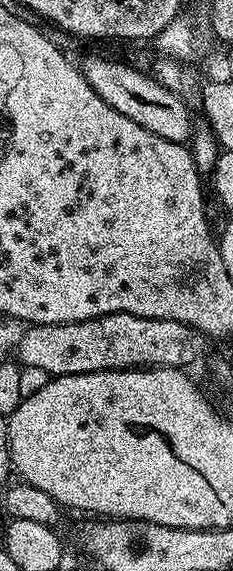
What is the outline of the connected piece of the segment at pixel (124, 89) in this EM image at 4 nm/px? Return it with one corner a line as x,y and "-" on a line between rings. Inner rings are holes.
91,55
81,63
81,70
97,97
101,97
105,105
117,109
117,113
129,121
137,121
137,125
149,129
154,135
165,137
167,141
186,144
190,140
193,122
191,123
190,111
183,104
186,102
151,78
146,70
138,71
135,67
126,67
123,63
101,59
97,55

